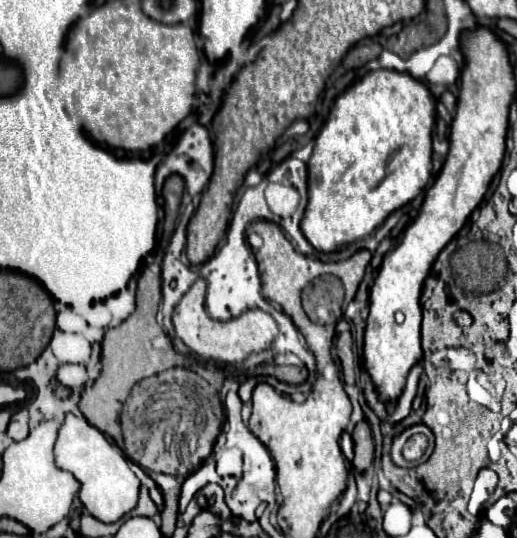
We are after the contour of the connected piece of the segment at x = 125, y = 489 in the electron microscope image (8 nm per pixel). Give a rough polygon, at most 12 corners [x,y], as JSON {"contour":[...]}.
{"contour":[[66,414],[56,464],[100,522],[136,506],[138,476],[86,418]]}

